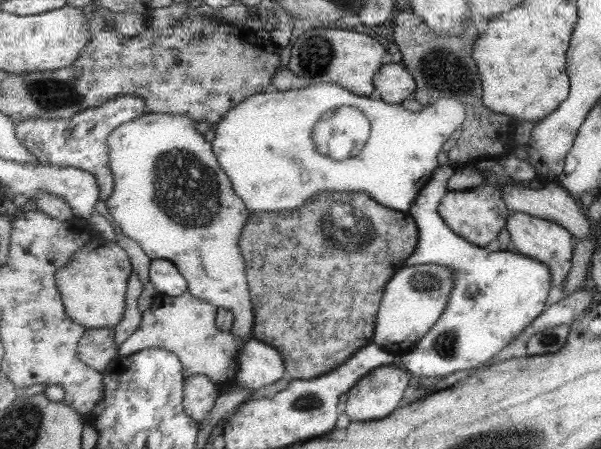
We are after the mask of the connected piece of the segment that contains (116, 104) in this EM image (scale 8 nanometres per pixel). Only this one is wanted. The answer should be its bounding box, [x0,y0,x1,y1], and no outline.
[16,95,145,200]

